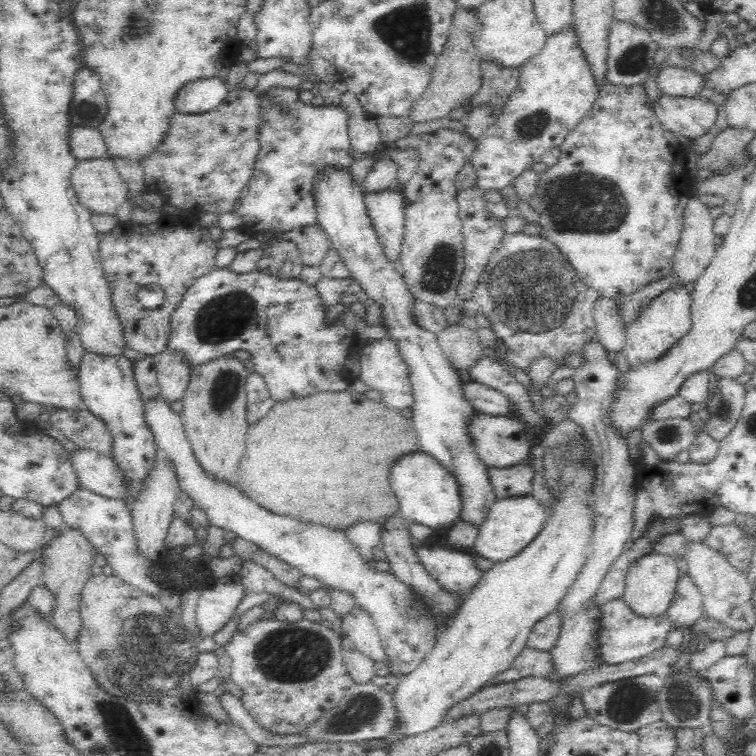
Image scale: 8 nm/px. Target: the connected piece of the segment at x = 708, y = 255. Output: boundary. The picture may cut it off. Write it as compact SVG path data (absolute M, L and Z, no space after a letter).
M693 196L684 212L684 228L673 258L673 271L683 286L695 282L704 273L717 249L714 221L708 209Z

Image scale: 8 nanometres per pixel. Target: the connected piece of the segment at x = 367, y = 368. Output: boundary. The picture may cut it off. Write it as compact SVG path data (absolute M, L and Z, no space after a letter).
M390 337L369 340L368 344L360 351L360 372L358 378L366 384L368 389L377 390L381 394L382 401L392 408L410 408L412 406L413 388L409 381L409 370L405 360L398 350L397 343Z

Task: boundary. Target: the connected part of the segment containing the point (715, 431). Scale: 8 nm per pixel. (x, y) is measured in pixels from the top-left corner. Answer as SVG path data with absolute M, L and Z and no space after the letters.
M717 378L717 388L707 405L710 418L703 425L714 440L722 440L730 434L741 417L747 390L734 378Z

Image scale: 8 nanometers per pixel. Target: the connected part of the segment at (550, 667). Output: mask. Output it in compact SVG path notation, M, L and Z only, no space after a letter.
M526 647L514 659L512 666L491 678L482 688L502 682L510 682L526 676L538 676L550 679L554 674L554 661L550 651Z

